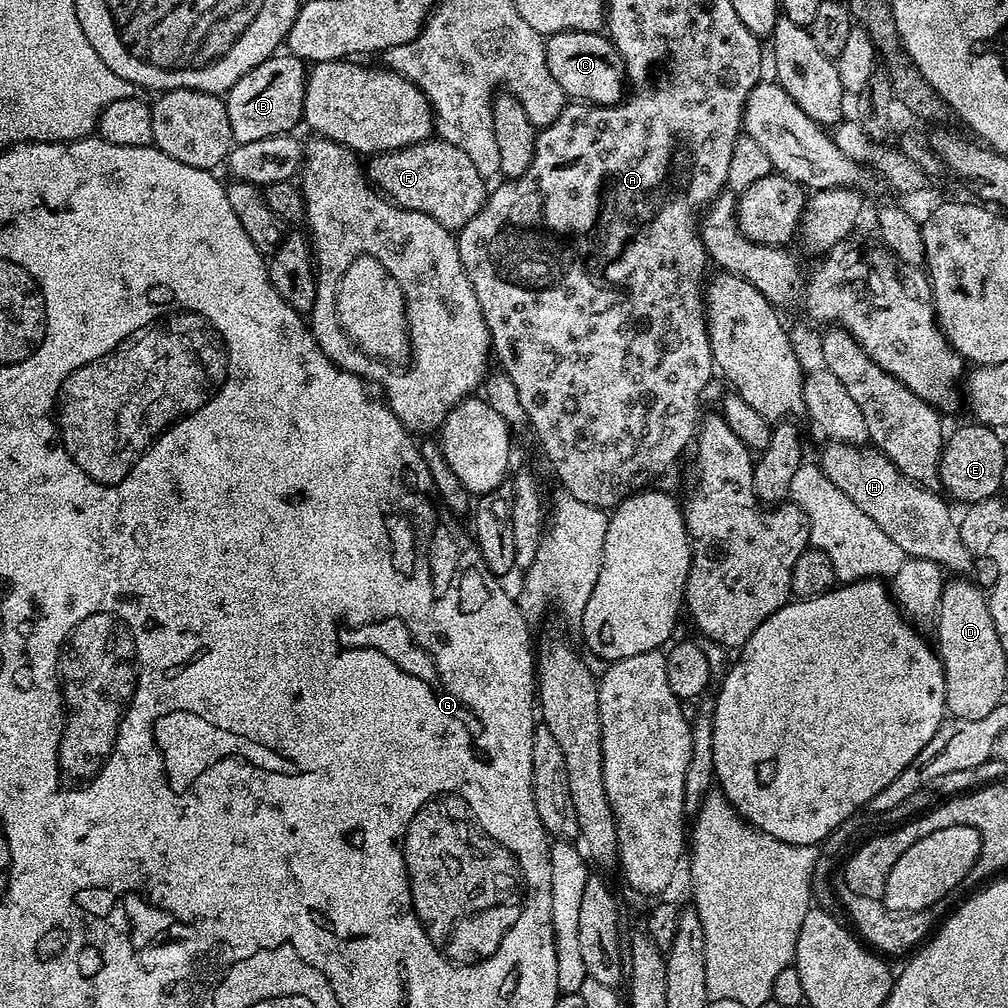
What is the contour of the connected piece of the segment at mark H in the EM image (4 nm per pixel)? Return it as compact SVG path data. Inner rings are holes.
M835 442L825 443L825 448L820 452L818 465L830 482L838 486L846 497L854 502L867 517L882 528L882 531L889 536L893 542L897 543L911 559L928 560L939 563L949 573L966 576L976 560L962 542L958 528L957 517L952 517L952 512L948 509L949 501L943 495L935 496L931 487L923 484L916 484L906 474L898 470L882 453L876 451L872 446L857 446L855 444L837 444Z

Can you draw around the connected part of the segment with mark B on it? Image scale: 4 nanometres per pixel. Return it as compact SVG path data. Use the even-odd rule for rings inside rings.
M277 54L266 62L254 66L226 94L228 113L230 114L230 130L236 144L246 142L258 142L258 138L274 138L293 131L292 127L298 125L304 119L304 95L306 94L306 82L308 81L308 68L305 61L291 54Z

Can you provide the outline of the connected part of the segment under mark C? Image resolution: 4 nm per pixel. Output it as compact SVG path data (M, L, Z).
M555 32L544 42L546 66L569 101L607 106L619 104L626 96L624 59L607 35L600 32Z

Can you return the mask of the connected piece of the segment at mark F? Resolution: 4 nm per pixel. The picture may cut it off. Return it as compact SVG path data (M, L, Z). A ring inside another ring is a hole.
M429 138L423 140L421 144L411 144L393 152L373 155L369 160L372 161L369 164L367 161L366 168L370 173L371 183L393 204L397 204L400 208L418 210L422 214L430 214L430 218L434 218L434 222L442 222L442 226L447 228L453 230L464 228L466 222L470 222L470 218L478 215L482 206L488 201L489 185L484 185L487 184L486 178L482 174L478 174L478 166L474 166L474 162L470 162L470 154L458 150L458 146L445 140Z

